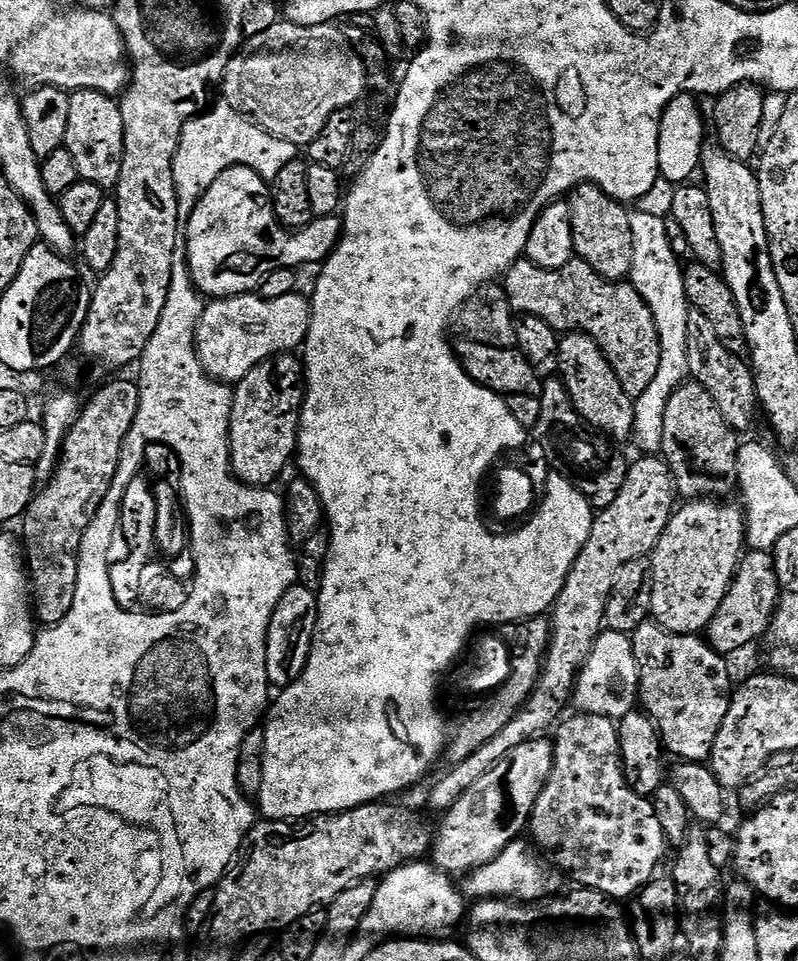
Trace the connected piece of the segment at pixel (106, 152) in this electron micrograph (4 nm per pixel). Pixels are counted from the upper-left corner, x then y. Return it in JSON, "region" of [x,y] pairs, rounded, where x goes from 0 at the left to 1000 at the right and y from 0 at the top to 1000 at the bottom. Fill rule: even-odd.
{"region":[[[103,94],[88,99],[88,128],[83,131],[80,153],[85,154],[96,173],[99,186],[118,189],[132,198],[144,197],[153,181],[155,132],[149,107],[132,96]]]}

